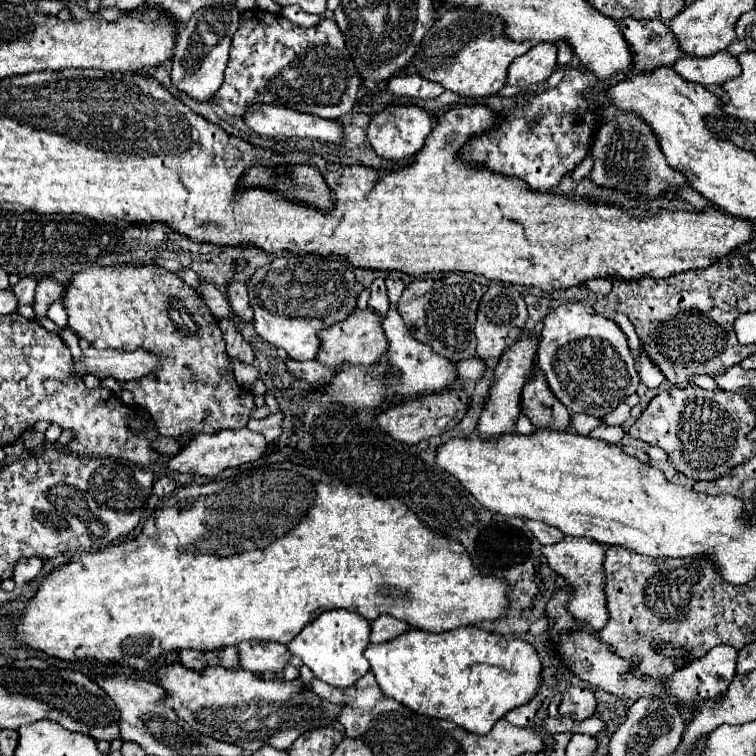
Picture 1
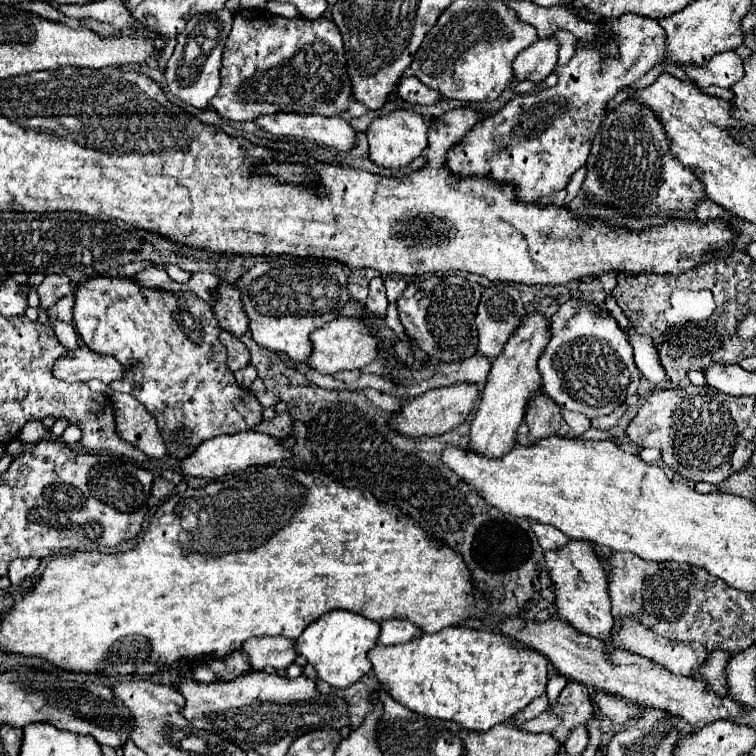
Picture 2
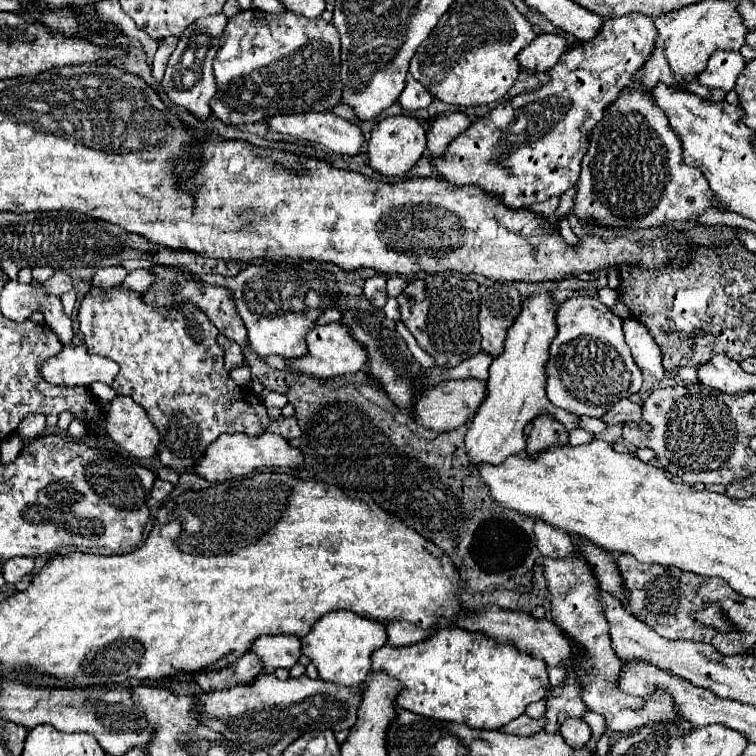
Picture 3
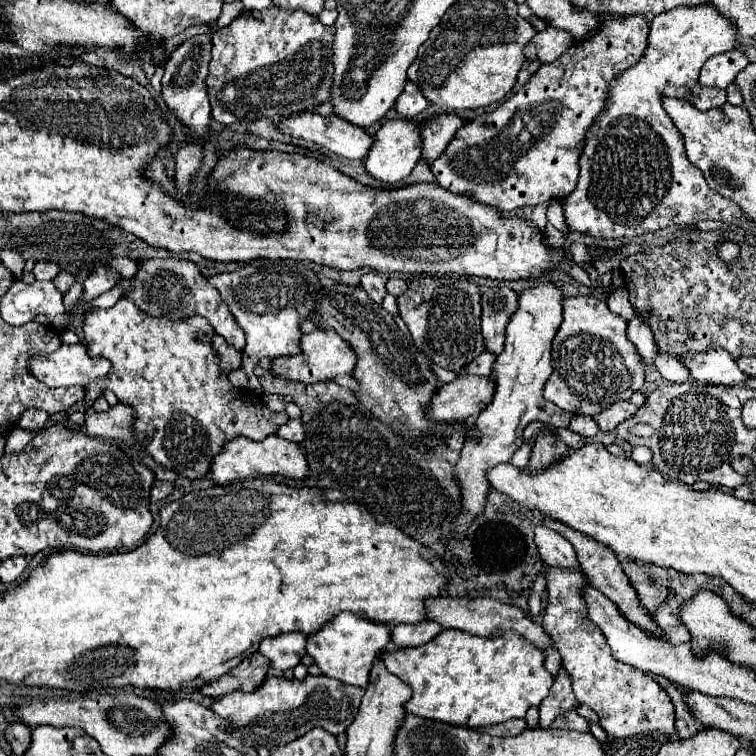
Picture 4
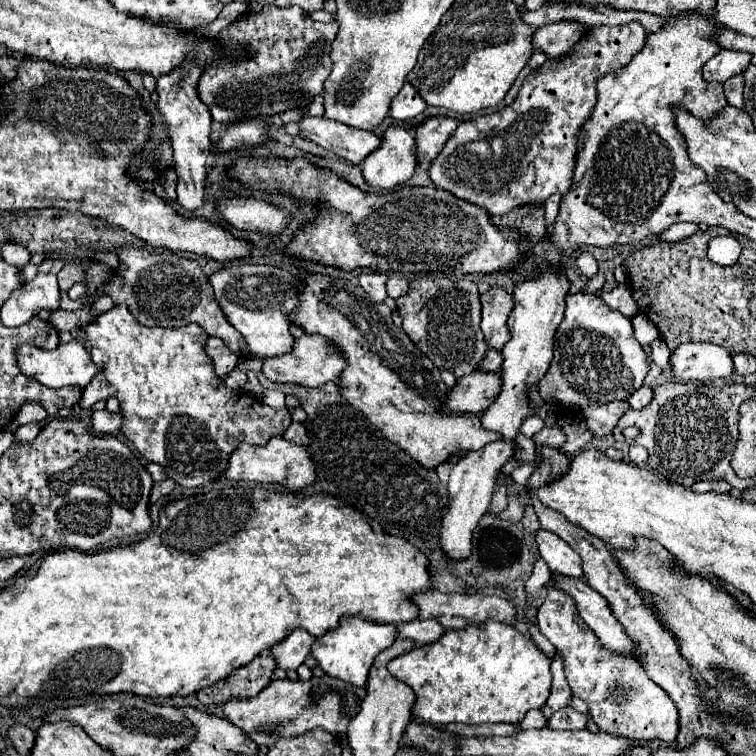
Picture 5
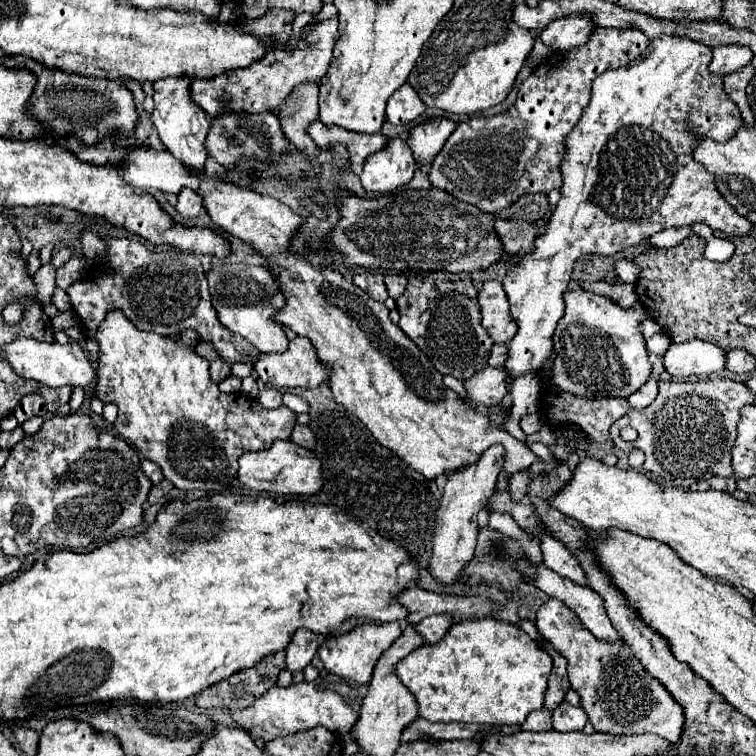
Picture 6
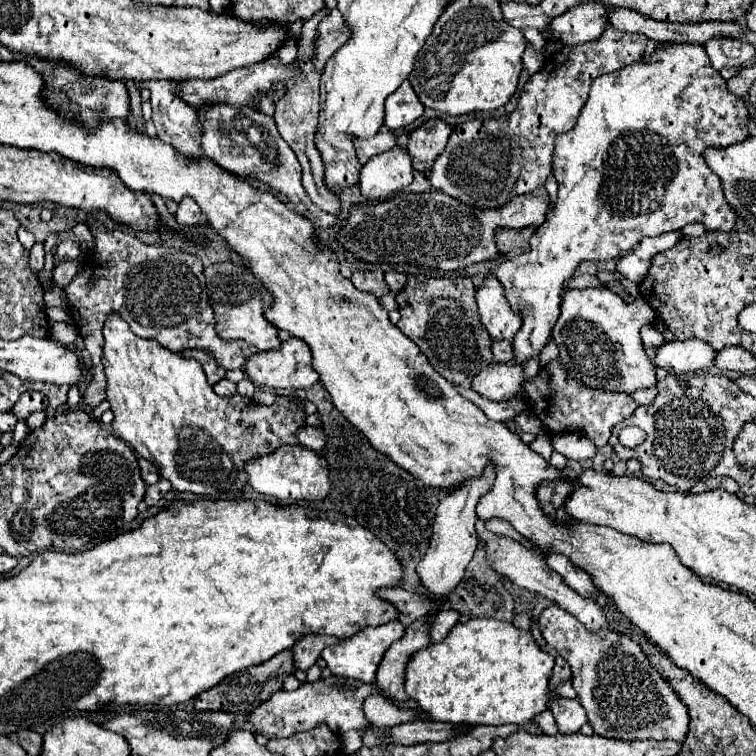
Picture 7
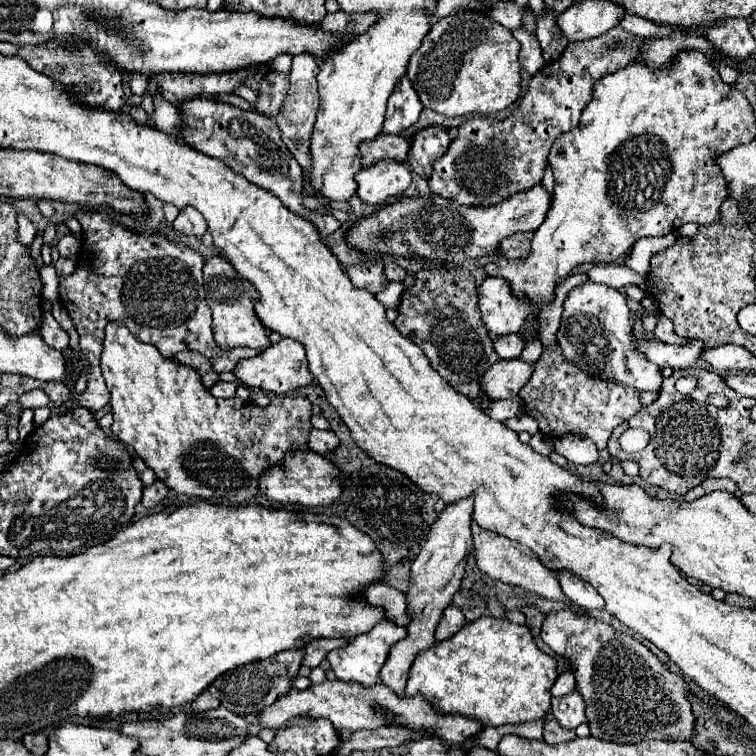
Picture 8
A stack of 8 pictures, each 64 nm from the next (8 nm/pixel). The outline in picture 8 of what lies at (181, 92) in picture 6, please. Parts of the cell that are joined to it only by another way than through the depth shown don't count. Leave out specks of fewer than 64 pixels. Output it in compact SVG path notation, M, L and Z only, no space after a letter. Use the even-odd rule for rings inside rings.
M154 96L154 122L156 128L170 134L170 132L178 132L180 130L180 110L174 104L168 104L166 100L160 100L160 96Z

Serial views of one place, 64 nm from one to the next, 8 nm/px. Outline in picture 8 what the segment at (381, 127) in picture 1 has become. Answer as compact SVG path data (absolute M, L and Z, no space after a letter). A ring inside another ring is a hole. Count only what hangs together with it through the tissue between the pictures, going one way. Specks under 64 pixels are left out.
M380 160L380 164L364 168L360 170L360 174L356 174L356 194L364 204L380 206L388 198L400 196L410 186L410 180L410 170L404 164Z

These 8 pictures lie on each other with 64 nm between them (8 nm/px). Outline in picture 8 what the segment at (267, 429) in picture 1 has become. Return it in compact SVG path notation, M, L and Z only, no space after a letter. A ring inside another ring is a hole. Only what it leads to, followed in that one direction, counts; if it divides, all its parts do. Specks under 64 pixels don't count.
M312 430L308 446L310 446L312 452L328 454L328 452L334 452L340 446L340 438L332 430Z

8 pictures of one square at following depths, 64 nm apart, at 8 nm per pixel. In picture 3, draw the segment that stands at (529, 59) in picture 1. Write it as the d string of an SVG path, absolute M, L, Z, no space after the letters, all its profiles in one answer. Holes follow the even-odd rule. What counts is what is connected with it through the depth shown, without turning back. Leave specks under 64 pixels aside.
M538 34L518 56L522 70L534 74L534 72L546 72L546 68L552 68L562 52L566 50L566 38L560 34Z

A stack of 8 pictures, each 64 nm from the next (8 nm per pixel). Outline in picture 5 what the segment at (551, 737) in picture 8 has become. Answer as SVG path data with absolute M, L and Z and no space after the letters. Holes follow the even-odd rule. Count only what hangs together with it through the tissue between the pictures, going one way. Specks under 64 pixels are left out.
M532 710L532 712L528 712L528 716L520 722L520 728L522 728L522 730L546 728L546 726L548 726L548 720L546 720L546 716L542 714L542 710Z

